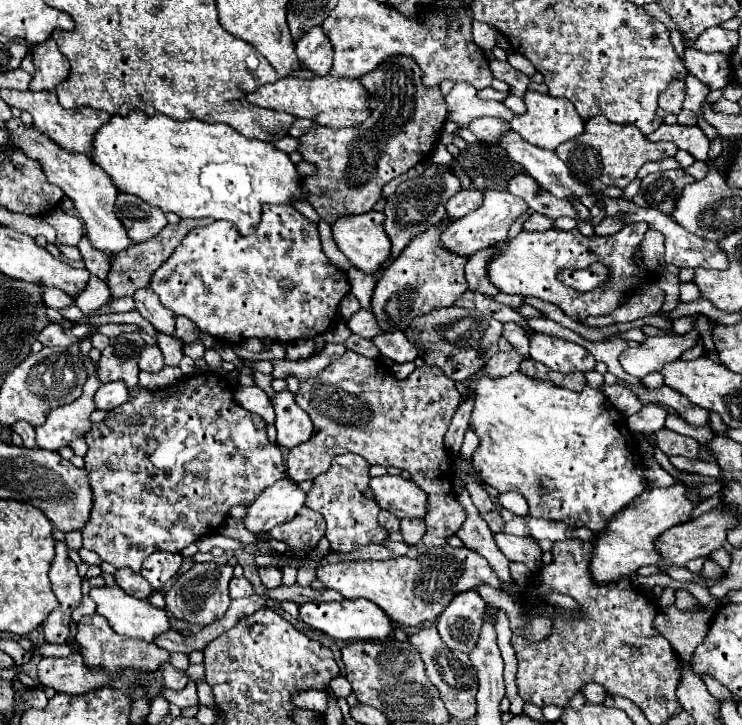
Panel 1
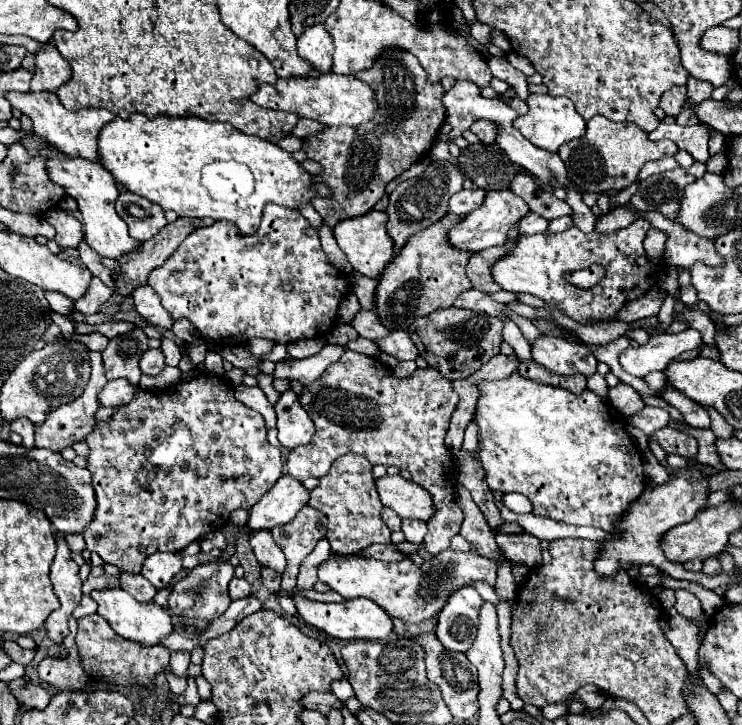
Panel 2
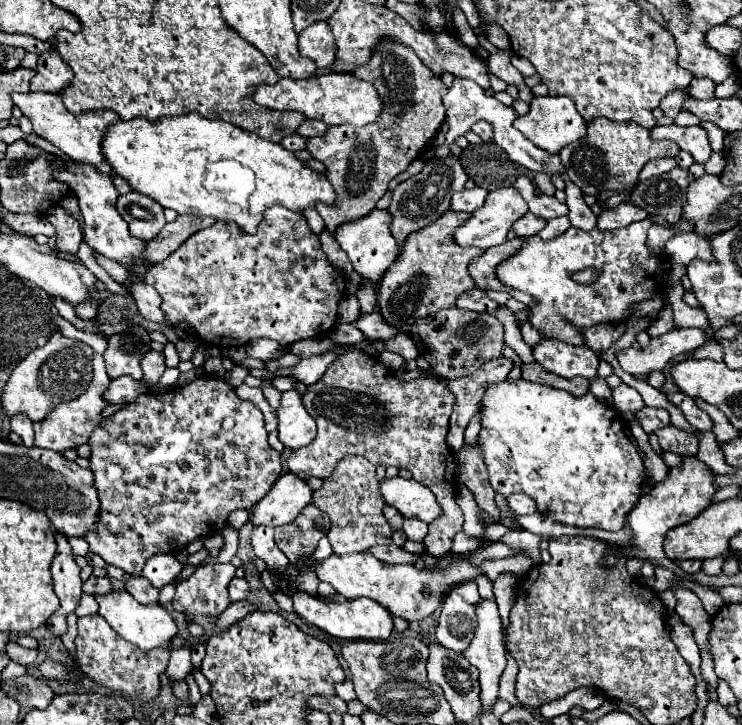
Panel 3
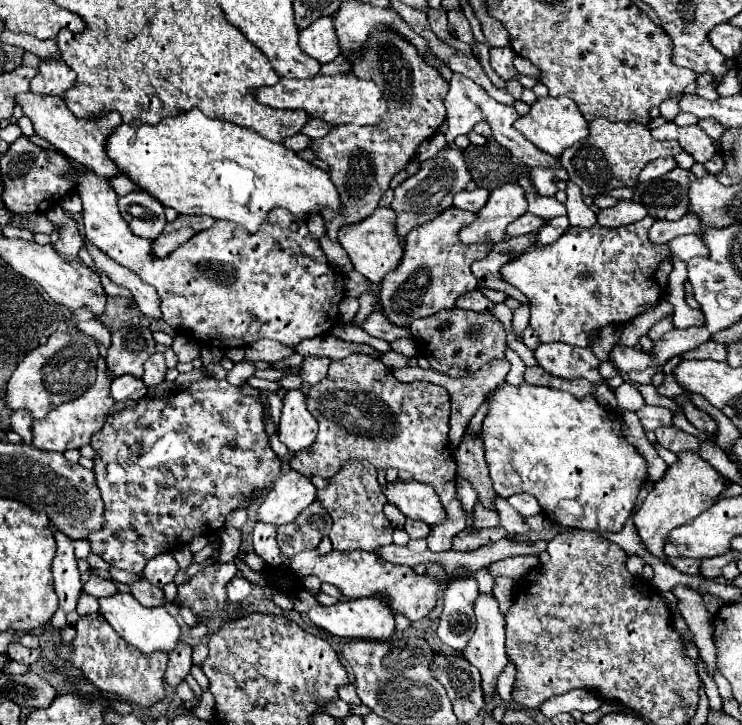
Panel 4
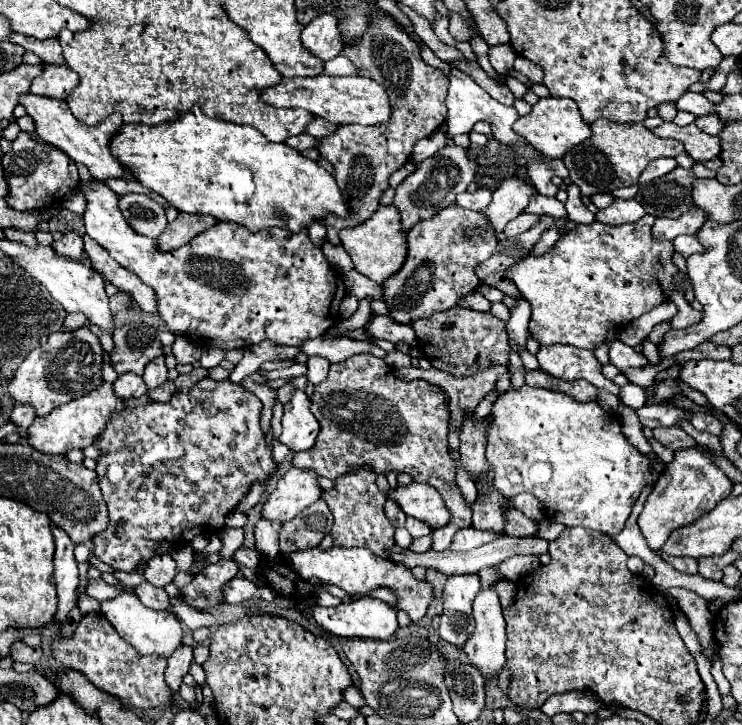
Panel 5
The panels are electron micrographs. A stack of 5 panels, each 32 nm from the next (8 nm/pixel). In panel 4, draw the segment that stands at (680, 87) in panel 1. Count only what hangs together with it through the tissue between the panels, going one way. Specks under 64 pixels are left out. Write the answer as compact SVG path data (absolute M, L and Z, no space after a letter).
M672 98L672 100L664 100L664 102L660 104L660 114L662 114L666 120L674 120L676 114L680 112L678 100L680 100L680 98Z

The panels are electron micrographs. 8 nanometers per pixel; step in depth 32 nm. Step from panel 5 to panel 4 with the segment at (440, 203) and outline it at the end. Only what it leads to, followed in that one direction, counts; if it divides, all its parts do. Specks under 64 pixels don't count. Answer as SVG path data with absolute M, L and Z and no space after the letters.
M446 146L444 150L440 150L434 158L428 158L420 164L420 170L406 178L394 192L394 200L392 200L392 208L398 214L398 232L400 238L404 238L412 228L434 220L442 210L446 210L448 206L452 206L452 198L456 192L466 190L466 184L472 180L472 170L468 168L468 162L464 158L464 150L462 148L452 148Z

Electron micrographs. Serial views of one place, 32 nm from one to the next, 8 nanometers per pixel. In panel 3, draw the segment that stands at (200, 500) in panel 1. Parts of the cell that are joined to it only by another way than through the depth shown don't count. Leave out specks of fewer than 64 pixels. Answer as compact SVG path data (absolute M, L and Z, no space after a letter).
M203 375L202 378L190 382L188 386L182 386L182 388L174 386L166 392L138 396L132 404L124 406L122 410L118 410L110 418L106 418L104 424L100 428L96 428L96 432L92 432L92 440L88 444L92 448L90 470L94 472L94 484L96 484L100 502L102 502L102 512L100 512L100 524L96 524L96 528L92 528L92 532L88 532L86 540L90 544L90 552L98 554L104 562L108 562L116 568L122 568L128 574L140 574L146 560L154 554L170 552L172 546L182 548L198 536L210 536L216 530L222 530L226 526L228 512L238 510L238 508L252 508L272 488L276 478L282 474L280 454L276 450L272 450L268 444L268 434L266 434L265 423L262 422L262 412L258 410L258 406L252 404L250 400L242 400L236 394L236 388L232 388L225 379L214 378L210 375Z

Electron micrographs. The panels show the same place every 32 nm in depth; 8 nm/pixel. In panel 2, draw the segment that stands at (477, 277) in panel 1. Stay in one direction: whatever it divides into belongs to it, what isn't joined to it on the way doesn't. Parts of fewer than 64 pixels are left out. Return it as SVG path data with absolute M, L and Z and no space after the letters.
M508 240L502 246L492 246L492 248L486 248L486 250L478 252L478 254L474 254L472 260L468 262L468 268L466 268L468 278L472 280L472 288L488 292L488 294L500 290L500 284L496 284L494 278L492 278L492 266L502 256L506 256L508 252L512 252L512 248L514 248L514 242Z

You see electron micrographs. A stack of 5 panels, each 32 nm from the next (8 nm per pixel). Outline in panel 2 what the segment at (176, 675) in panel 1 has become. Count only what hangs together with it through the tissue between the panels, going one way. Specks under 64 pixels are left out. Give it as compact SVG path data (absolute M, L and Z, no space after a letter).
M166 668L166 678L168 678L168 684L170 684L170 690L172 690L176 696L182 696L184 690L186 690L186 678L176 678L174 674L170 674L168 668Z

